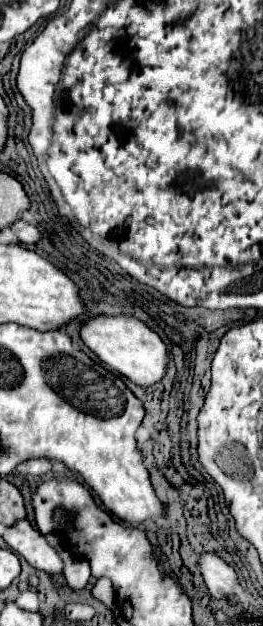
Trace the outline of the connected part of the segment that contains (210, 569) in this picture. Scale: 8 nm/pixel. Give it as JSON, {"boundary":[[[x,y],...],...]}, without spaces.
{"boundary":[[[201,553],[199,567],[201,567],[203,579],[209,587],[209,593],[215,599],[229,599],[235,595],[233,585],[237,581],[237,573],[221,557],[211,555],[211,553]]]}

